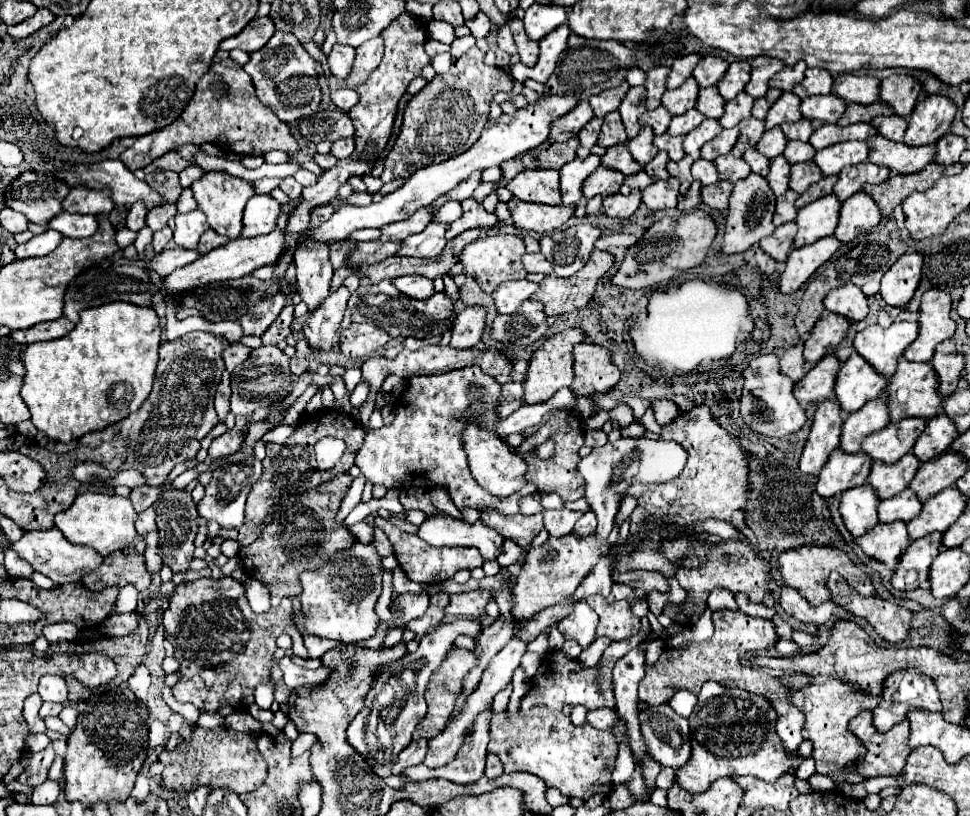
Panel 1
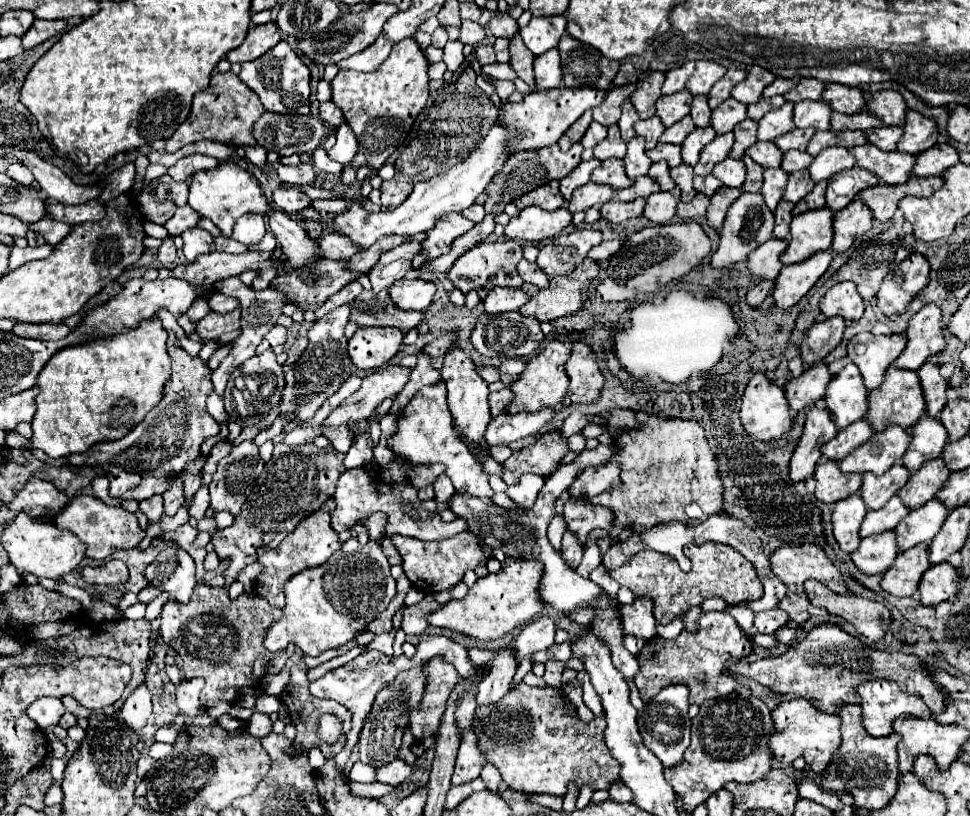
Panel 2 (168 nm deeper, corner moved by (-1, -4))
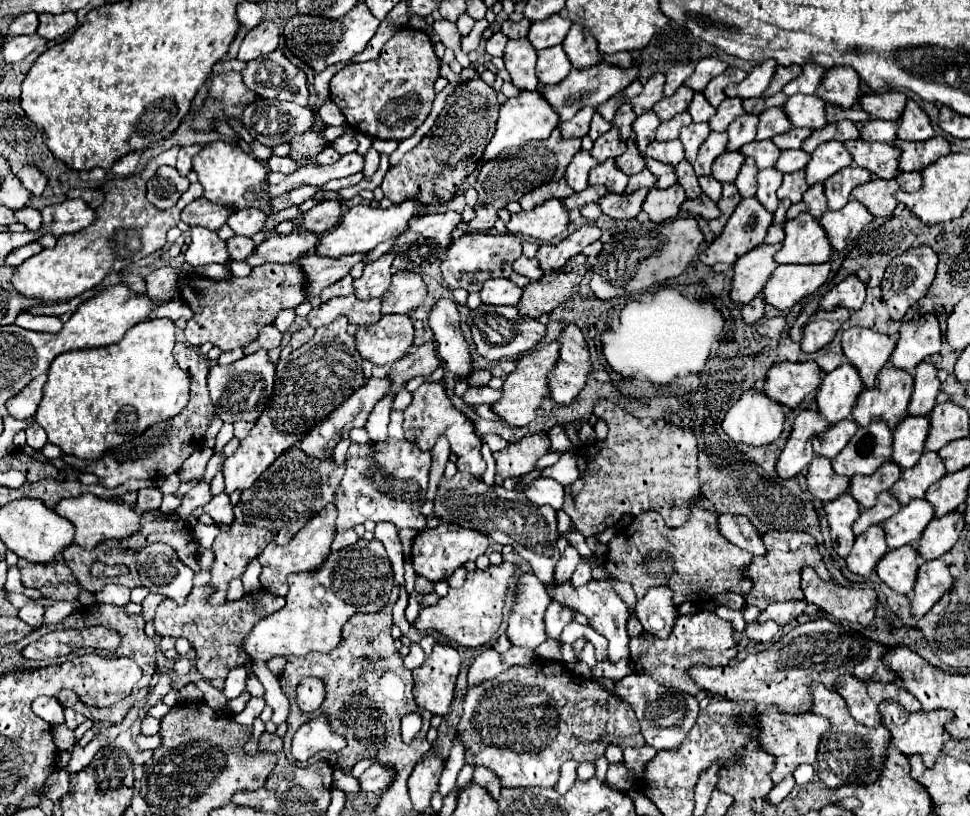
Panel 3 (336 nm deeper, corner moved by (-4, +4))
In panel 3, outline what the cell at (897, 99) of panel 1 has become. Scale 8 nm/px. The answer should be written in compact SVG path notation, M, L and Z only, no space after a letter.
M882 92L860 96L860 108L864 108L872 118L898 120L906 106L906 94L902 92Z

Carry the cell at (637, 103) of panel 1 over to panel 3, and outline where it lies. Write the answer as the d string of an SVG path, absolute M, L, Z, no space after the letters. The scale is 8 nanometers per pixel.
M624 102L624 104L620 104L620 108L618 108L616 118L612 120L612 124L618 126L618 128L620 128L620 136L622 136L624 140L628 140L628 136L630 136L630 132L632 132L632 122L634 122L634 120L636 120L636 114L634 114L632 106L630 106L628 102Z

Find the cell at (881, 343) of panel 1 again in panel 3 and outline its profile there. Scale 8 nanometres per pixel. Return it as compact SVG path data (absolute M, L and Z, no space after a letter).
M848 328L842 334L842 350L862 376L864 386L876 386L876 376L896 348L896 340L870 328Z

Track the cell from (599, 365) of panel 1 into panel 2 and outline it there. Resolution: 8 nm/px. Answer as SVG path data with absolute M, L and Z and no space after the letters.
M573 342L565 372L569 376L569 392L563 398L563 406L591 404L599 400L599 392L603 388L605 378L599 372L595 354L587 344Z

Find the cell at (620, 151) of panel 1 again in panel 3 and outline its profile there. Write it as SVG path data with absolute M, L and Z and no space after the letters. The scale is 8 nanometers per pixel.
M608 160L590 170L590 184L602 184L608 188L608 192L622 194L628 184L628 176L622 170L618 170L614 160Z

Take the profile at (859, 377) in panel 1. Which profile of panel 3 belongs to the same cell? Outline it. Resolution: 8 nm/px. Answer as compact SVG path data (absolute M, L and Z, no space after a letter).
M850 362L828 372L816 394L820 414L830 424L848 418L862 388L864 388L862 378L858 376L856 366L852 366Z

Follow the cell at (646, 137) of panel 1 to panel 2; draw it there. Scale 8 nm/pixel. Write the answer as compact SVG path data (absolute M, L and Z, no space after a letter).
M635 136L629 144L627 144L627 154L623 158L625 162L625 174L635 180L635 178L641 178L647 174L651 162L645 154L645 142L641 136Z

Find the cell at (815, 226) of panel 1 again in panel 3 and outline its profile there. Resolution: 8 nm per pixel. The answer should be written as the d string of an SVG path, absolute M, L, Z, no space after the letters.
M798 214L794 220L788 220L784 226L786 238L782 242L782 250L774 256L778 264L820 264L828 262L832 254L832 246L828 242L828 236L824 228L820 226L818 218L812 218L808 214Z

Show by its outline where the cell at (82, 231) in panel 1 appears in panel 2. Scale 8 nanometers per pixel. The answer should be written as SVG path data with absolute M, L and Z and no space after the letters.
M47 216L47 218L39 220L39 222L29 224L29 230L41 234L47 240L47 244L55 246L55 244L59 244L71 232L71 226L65 224L65 222L57 222L57 220L53 220L53 218Z

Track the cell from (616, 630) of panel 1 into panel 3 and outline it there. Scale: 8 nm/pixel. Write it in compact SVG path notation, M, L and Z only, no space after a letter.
M668 586L648 588L646 596L638 600L634 616L640 620L642 628L648 634L668 638L668 634L672 632L674 618L678 616L676 606L672 602L672 590Z

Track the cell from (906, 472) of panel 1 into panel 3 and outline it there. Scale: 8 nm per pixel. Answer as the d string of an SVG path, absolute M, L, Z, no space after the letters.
M886 462L876 474L870 476L854 476L850 480L850 492L860 502L862 508L872 508L880 492L890 490L892 484L900 478L902 468L896 462Z

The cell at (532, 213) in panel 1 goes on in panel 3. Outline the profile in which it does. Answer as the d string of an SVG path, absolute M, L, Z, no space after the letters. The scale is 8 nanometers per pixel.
M548 200L542 202L542 206L536 206L528 212L512 214L510 222L506 224L510 234L524 234L534 240L552 240L558 234L562 234L568 226L568 210L560 200Z

